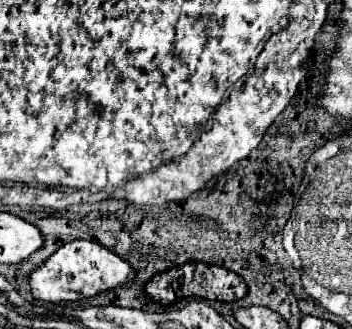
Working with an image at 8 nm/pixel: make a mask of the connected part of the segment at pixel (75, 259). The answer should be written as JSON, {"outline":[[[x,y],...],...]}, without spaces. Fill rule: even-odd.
{"outline":[[[70,241],[54,251],[44,263],[40,263],[28,277],[30,291],[34,299],[42,301],[78,301],[82,297],[96,295],[114,287],[122,287],[134,279],[132,267],[120,259],[116,253],[108,251],[96,241]]]}

